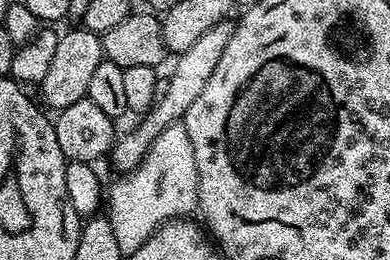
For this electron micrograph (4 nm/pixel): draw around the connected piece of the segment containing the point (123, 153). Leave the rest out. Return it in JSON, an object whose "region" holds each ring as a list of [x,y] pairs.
{"region":[[[231,18],[223,19],[221,23],[214,25],[214,29],[206,29],[206,33],[202,33],[202,37],[198,37],[197,43],[190,45],[190,49],[179,52],[175,56],[176,64],[172,67],[172,76],[169,77],[165,87],[163,84],[162,90],[151,109],[143,112],[141,119],[144,120],[133,131],[128,131],[125,135],[123,132],[112,145],[110,160],[112,159],[113,165],[120,170],[120,173],[134,170],[142,161],[142,157],[146,157],[150,145],[154,145],[158,133],[162,133],[162,129],[168,129],[170,125],[183,120],[184,114],[190,109],[190,105],[194,105],[194,101],[201,95],[202,88],[206,86],[206,81],[210,81],[210,77],[214,74],[214,69],[232,36],[233,26],[234,23]]]}

